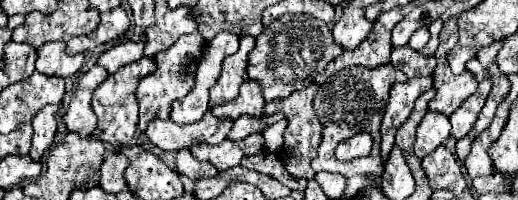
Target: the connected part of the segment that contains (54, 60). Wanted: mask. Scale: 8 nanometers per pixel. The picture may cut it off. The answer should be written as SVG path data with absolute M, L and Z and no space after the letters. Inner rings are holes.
M47 42L37 50L37 72L43 72L47 76L61 76L69 78L73 76L81 64L83 54L67 56L63 42Z

